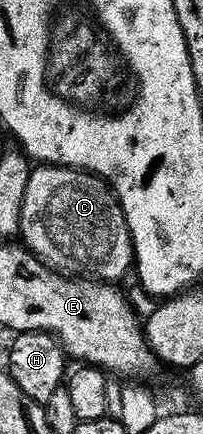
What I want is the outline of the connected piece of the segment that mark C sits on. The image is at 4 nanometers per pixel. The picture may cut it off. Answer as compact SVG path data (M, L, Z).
M38 163L30 171L27 178L27 194L23 194L19 236L24 247L34 256L38 256L46 266L82 278L117 282L128 268L130 271L134 263L133 239L129 236L129 227L120 202L114 196L112 188L101 177L93 175L92 172L85 172L81 168Z

